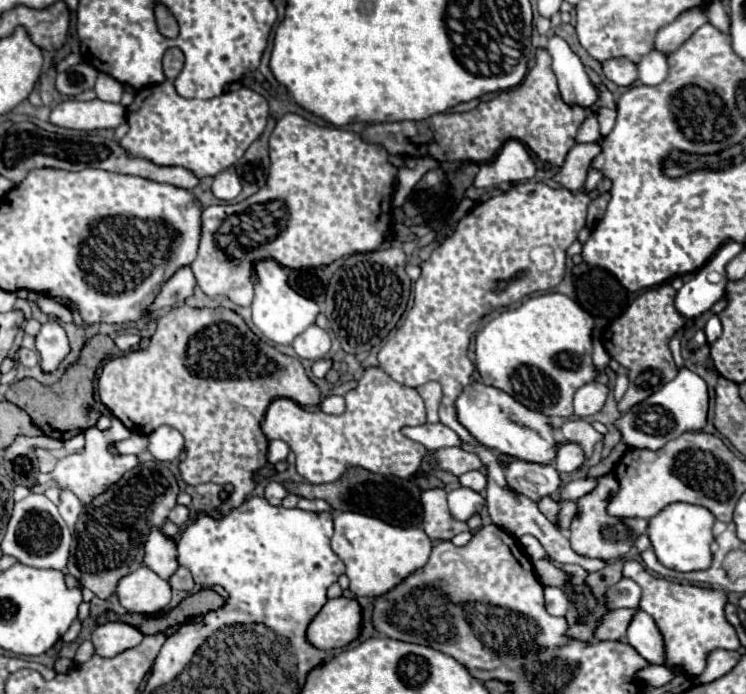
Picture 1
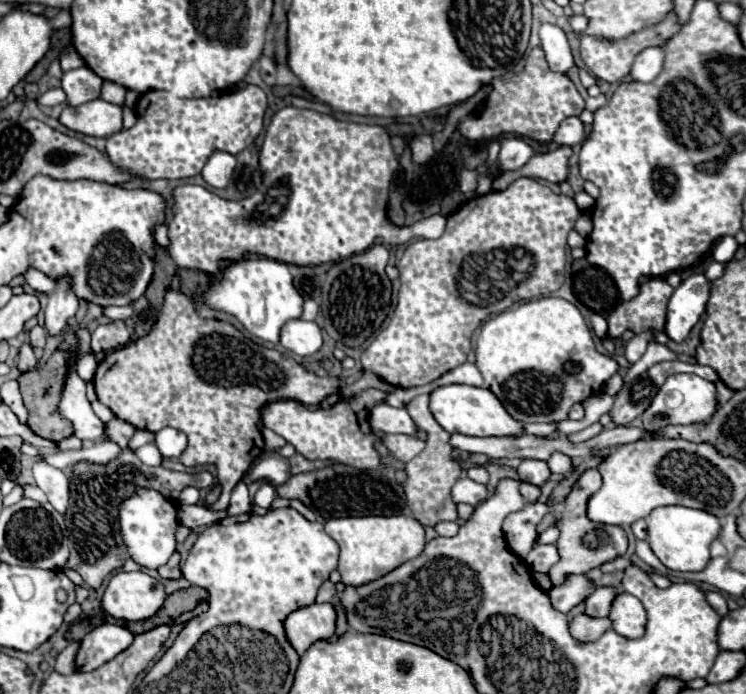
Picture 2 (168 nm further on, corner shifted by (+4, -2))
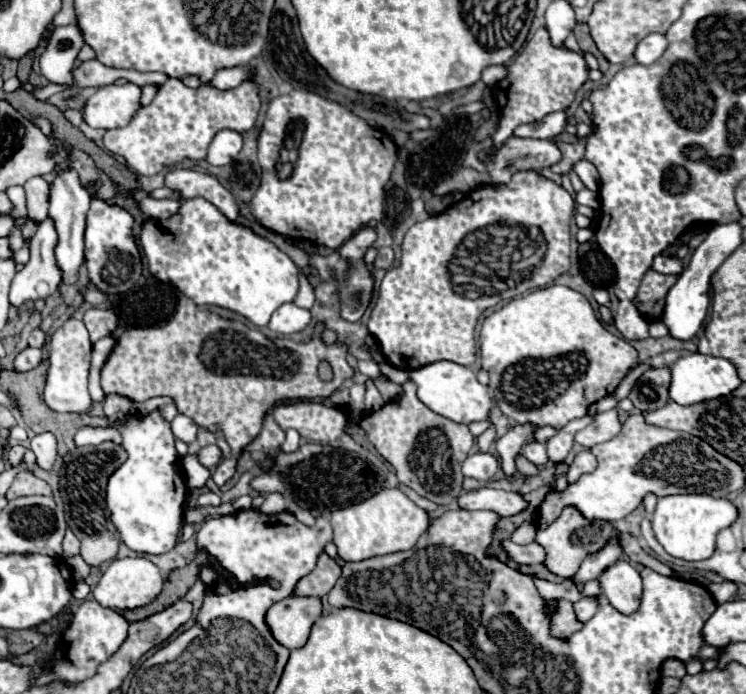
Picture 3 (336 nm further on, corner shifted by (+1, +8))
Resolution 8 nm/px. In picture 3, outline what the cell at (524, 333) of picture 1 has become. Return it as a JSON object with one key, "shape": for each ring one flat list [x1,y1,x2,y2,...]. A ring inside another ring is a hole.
{"shape":[[564,285,536,287,516,295,506,303,488,307,478,315,476,328,482,369,486,369,490,375,488,385,492,389,494,401,506,417,518,423,564,427,568,421,584,417,590,403,614,393,624,375,638,365,636,349,628,341,606,331,606,327,596,319,588,299]]}

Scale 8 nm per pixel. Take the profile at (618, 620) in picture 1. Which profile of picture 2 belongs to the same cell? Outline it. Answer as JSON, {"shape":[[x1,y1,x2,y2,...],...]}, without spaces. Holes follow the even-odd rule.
{"shape":[[585,613,573,617,569,623,569,633,577,641,595,641,607,629,611,629,611,621,607,617,605,619,593,619,593,617,587,617]]}

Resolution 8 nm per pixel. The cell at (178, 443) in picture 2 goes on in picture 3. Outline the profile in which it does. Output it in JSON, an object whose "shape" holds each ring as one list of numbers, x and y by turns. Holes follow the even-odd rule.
{"shape":[[176,415,174,421,170,423,170,427,172,427,172,435,174,435,178,441,192,443,192,441,196,439,198,427,196,427,194,421,190,421,190,417,186,417,186,415]]}

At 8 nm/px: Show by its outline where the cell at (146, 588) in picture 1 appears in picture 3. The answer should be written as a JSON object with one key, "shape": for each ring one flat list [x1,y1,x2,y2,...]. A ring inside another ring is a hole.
{"shape":[[126,557,126,559,114,559,110,563,110,567,106,569,106,573,102,575,102,579,98,581,92,593,100,605,116,611,126,611,152,603,160,595,162,585,164,585,164,573,152,561,144,557,136,557,136,559]]}

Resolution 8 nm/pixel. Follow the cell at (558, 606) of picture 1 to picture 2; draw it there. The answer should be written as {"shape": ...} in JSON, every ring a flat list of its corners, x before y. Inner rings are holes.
{"shape":[[571,575,567,577,567,583,553,587,549,591,549,599,555,609,569,613,575,605,585,601,595,591,595,583,587,575]]}

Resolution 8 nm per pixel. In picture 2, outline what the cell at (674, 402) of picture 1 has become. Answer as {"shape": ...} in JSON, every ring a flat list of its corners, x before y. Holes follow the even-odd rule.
{"shape":[[677,373,671,375,665,385,655,395,651,407,643,413,643,427,647,431,655,431,665,425,689,425,707,421,717,407,717,389,715,383,695,375,695,373]]}

